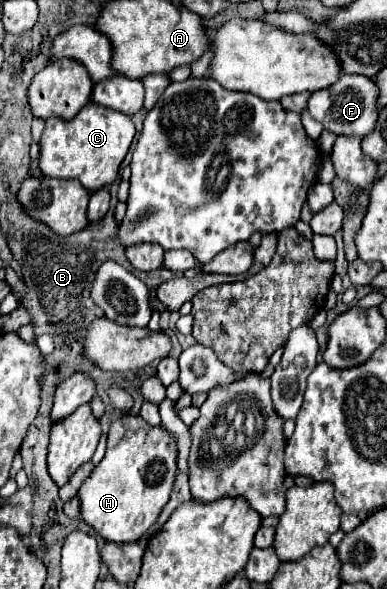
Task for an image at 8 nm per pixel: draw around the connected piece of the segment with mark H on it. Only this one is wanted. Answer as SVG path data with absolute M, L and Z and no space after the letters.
M125 415L111 423L107 453L99 465L95 465L91 477L79 489L81 519L91 525L107 543L127 545L141 539L141 535L157 521L161 509L169 501L173 481L177 475L177 441L175 435L163 427L151 427L147 421L135 415Z

